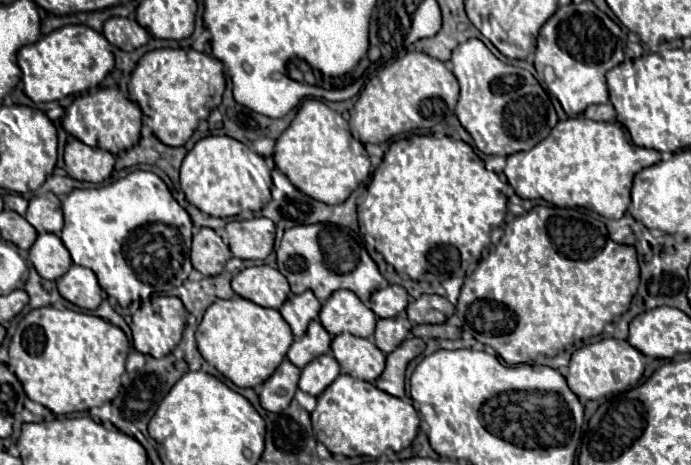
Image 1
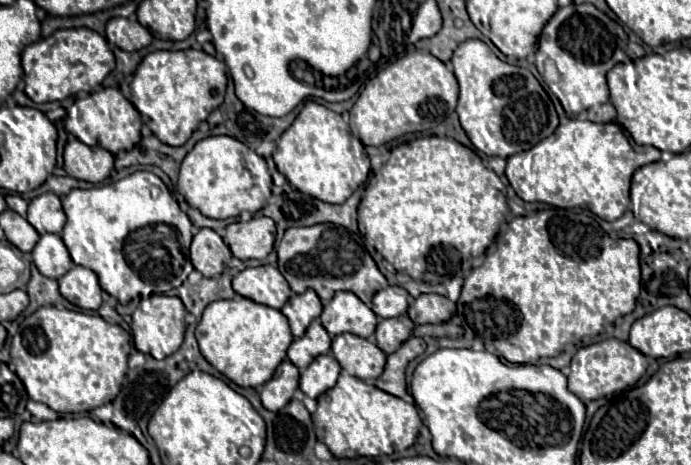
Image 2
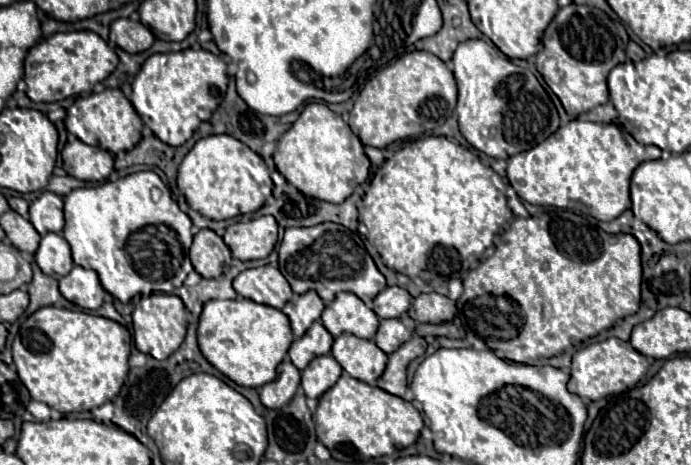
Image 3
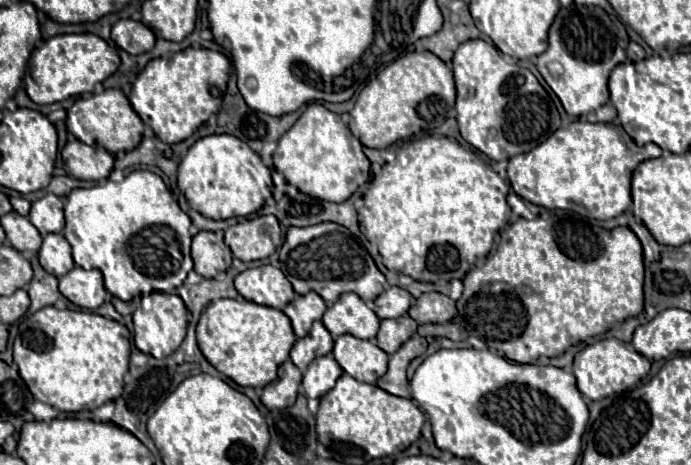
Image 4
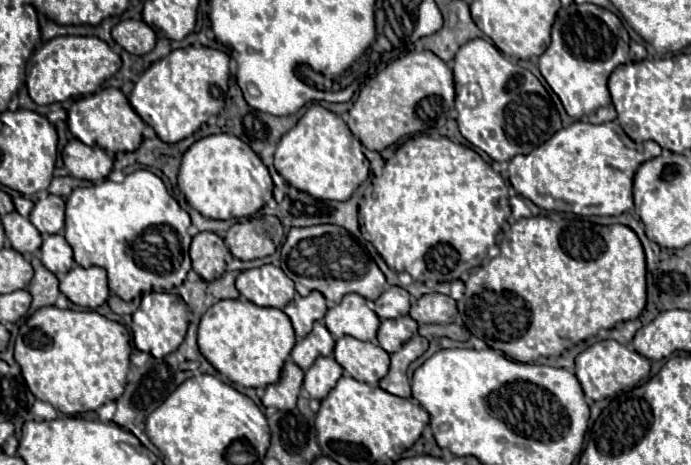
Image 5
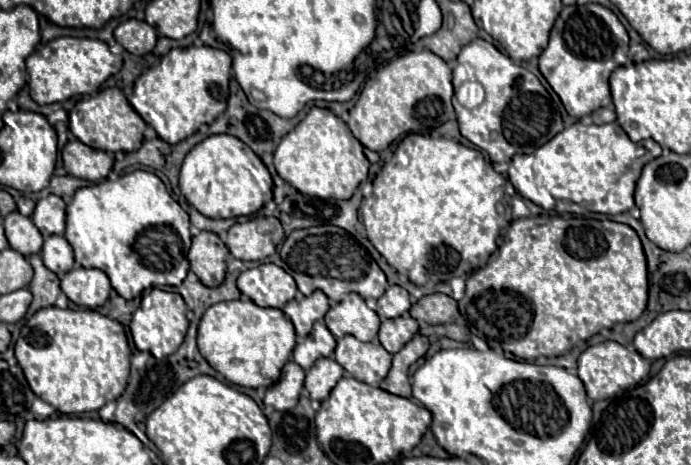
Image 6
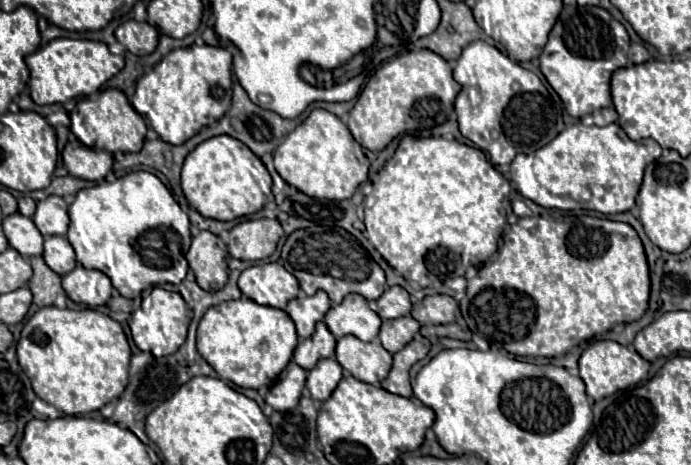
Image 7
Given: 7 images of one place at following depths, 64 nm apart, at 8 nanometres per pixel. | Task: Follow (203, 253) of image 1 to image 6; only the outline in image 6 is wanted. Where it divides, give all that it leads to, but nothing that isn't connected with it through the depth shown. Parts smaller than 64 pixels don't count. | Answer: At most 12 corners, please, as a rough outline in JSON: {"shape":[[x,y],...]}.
{"shape":[[214,232],[192,238],[190,268],[204,286],[224,280],[231,255]]}

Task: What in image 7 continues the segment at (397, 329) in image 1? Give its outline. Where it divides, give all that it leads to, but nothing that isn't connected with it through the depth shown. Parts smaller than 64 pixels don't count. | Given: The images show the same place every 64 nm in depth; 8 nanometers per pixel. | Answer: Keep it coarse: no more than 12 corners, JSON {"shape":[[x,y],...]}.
{"shape":[[412,316],[384,320],[378,338],[390,354],[414,338],[420,324]]}

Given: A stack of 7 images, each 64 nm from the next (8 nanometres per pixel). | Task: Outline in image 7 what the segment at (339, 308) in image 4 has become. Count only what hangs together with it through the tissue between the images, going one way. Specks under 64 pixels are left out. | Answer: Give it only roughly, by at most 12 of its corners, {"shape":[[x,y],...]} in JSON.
{"shape":[[348,294],[324,322],[336,338],[372,342],[380,316],[366,298]]}

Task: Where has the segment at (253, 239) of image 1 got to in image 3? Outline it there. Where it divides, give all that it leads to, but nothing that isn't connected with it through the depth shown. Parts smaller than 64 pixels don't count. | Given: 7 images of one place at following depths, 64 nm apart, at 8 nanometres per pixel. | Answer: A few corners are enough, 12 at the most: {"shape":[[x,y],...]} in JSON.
{"shape":[[272,216],[226,228],[238,260],[266,258],[278,240]]}

